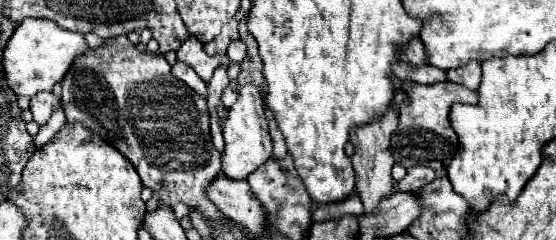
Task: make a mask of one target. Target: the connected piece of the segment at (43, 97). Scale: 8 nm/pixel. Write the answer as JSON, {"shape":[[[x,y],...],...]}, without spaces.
{"shape":[[[39,91],[35,97],[31,97],[31,113],[33,113],[33,121],[37,121],[39,125],[45,125],[49,121],[49,117],[57,111],[59,107],[59,97],[51,91]]]}

